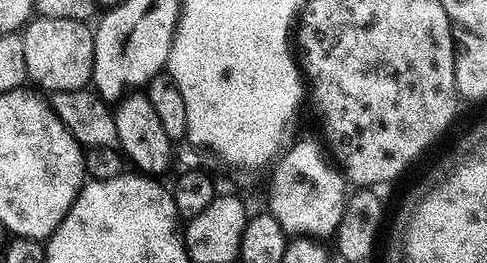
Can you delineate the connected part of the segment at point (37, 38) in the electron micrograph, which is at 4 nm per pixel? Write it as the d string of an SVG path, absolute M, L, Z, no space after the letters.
M31 17L21 31L26 77L39 91L85 90L94 76L94 31L76 19Z

